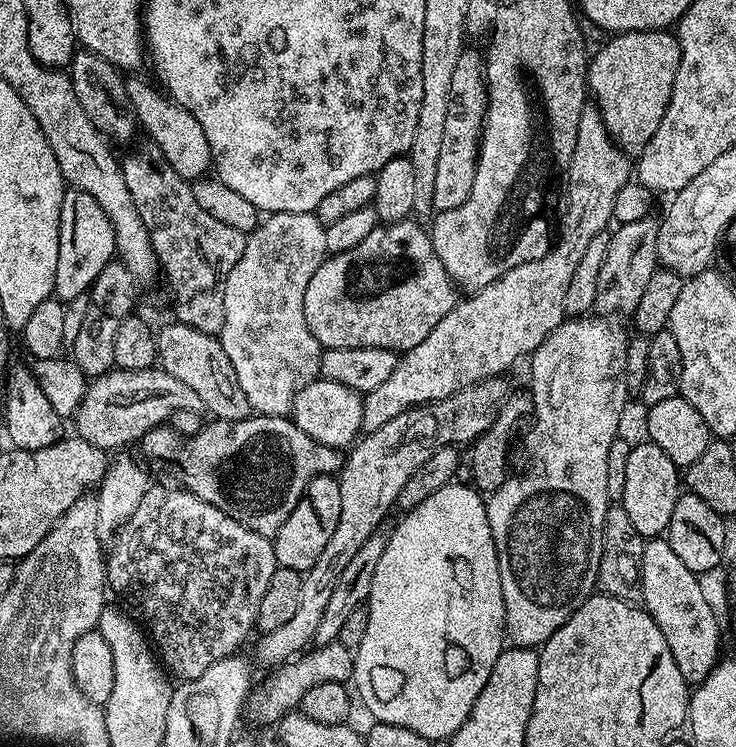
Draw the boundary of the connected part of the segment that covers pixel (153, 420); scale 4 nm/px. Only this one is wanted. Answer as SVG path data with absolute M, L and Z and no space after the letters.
M159 366L146 370L116 368L89 383L88 393L82 398L74 417L74 432L99 448L120 450L123 444L135 445L150 429L171 421L173 414L183 408L200 412L204 403L195 390L190 390L186 382L178 382L174 374L166 374Z

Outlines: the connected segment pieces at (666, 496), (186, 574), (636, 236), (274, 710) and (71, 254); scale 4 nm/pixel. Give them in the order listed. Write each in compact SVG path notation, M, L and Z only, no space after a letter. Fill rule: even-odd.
M633 443L630 458L626 458L626 486L622 486L619 503L640 536L660 538L667 533L674 514L674 502L682 495L682 472L657 444L643 443Z
M149 487L134 514L112 537L106 552L106 584L140 611L139 619L163 667L185 681L198 678L214 662L241 651L240 643L256 628L258 606L262 606L266 586L270 586L278 565L269 537L242 526L193 492L171 487Z
M651 215L642 217L638 222L619 225L608 237L606 259L602 262L602 271L598 274L598 294L595 311L605 318L631 317L632 311L642 299L642 293L650 278L656 273L658 261L659 223ZM617 312L617 314L615 313ZM620 315L620 316L619 316Z
M342 643L327 644L321 648L313 647L303 654L281 664L266 680L257 683L248 694L246 716L256 724L275 725L287 712L299 709L302 698L314 686L322 686L326 682L344 684L352 680L353 649Z
M69 187L62 198L60 229L58 230L58 270L54 270L54 296L67 302L85 295L116 256L114 226L106 218L106 210L86 190Z

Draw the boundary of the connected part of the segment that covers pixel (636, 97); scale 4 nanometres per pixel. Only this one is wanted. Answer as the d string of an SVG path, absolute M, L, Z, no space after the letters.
M668 30L621 32L591 53L587 91L591 99L596 99L594 107L600 111L610 138L625 154L638 154L654 138L654 130L658 130L658 122L672 97L679 61L680 44Z

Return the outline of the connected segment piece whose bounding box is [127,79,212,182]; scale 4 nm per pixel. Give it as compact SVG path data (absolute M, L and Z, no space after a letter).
M144 80L127 81L128 97L132 109L136 111L137 125L153 140L155 151L160 152L174 166L174 174L182 179L195 182L207 177L212 162L212 151L206 142L206 133L202 131L202 122L190 114L181 104L173 104L167 95L157 87L151 88Z

